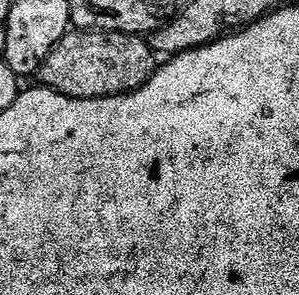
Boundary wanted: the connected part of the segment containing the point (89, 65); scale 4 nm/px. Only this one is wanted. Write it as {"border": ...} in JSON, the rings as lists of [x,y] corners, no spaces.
{"border":[[[58,41],[51,53],[44,59],[39,74],[57,85],[57,90],[69,100],[109,100],[126,89],[129,66],[125,54],[117,46],[105,42]]]}

